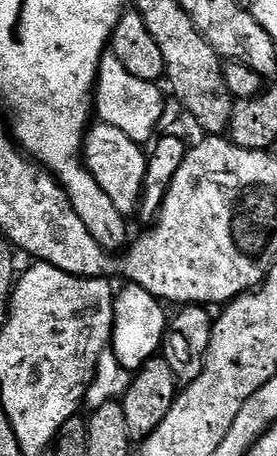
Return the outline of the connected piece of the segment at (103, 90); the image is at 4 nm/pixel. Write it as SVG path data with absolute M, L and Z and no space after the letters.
M107 52L102 56L102 63L98 66L98 80L94 84L92 95L92 110L97 121L104 126L120 128L128 140L139 144L146 144L146 141L155 137L154 129L162 118L166 106L162 103L162 90L158 82L145 82L136 80L136 76L129 74L116 60L113 52Z

